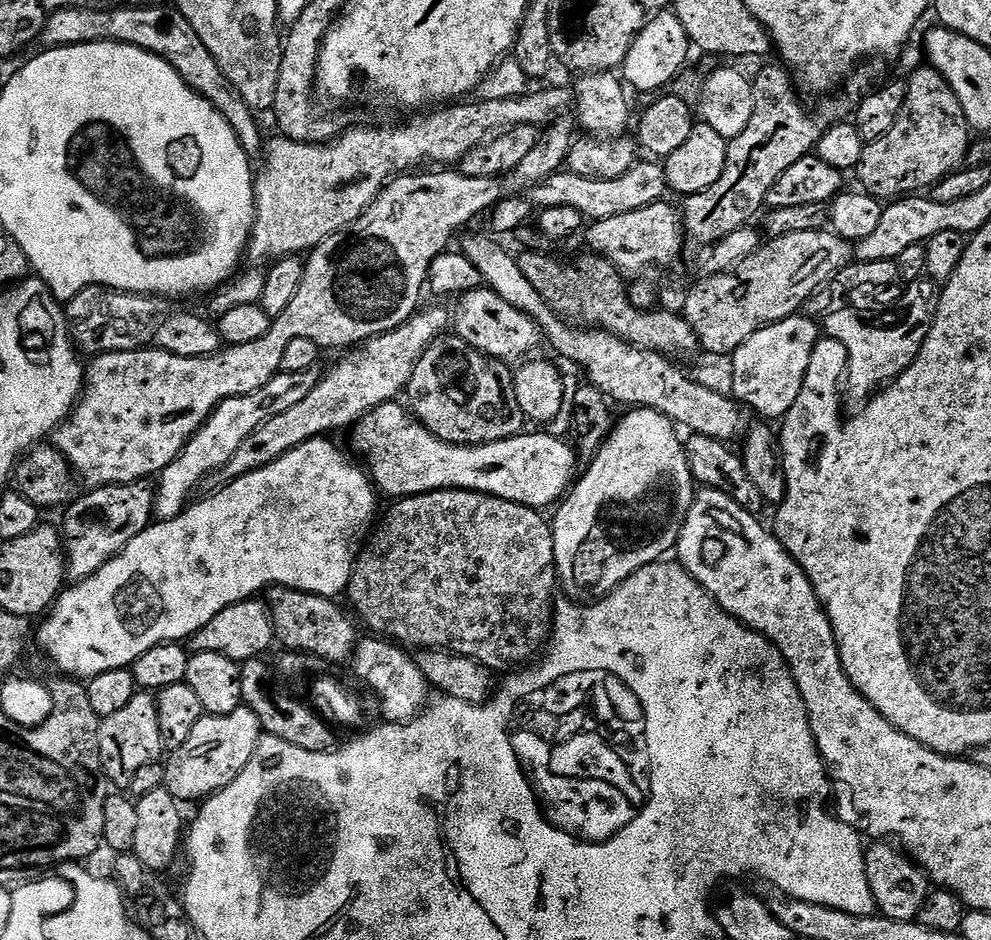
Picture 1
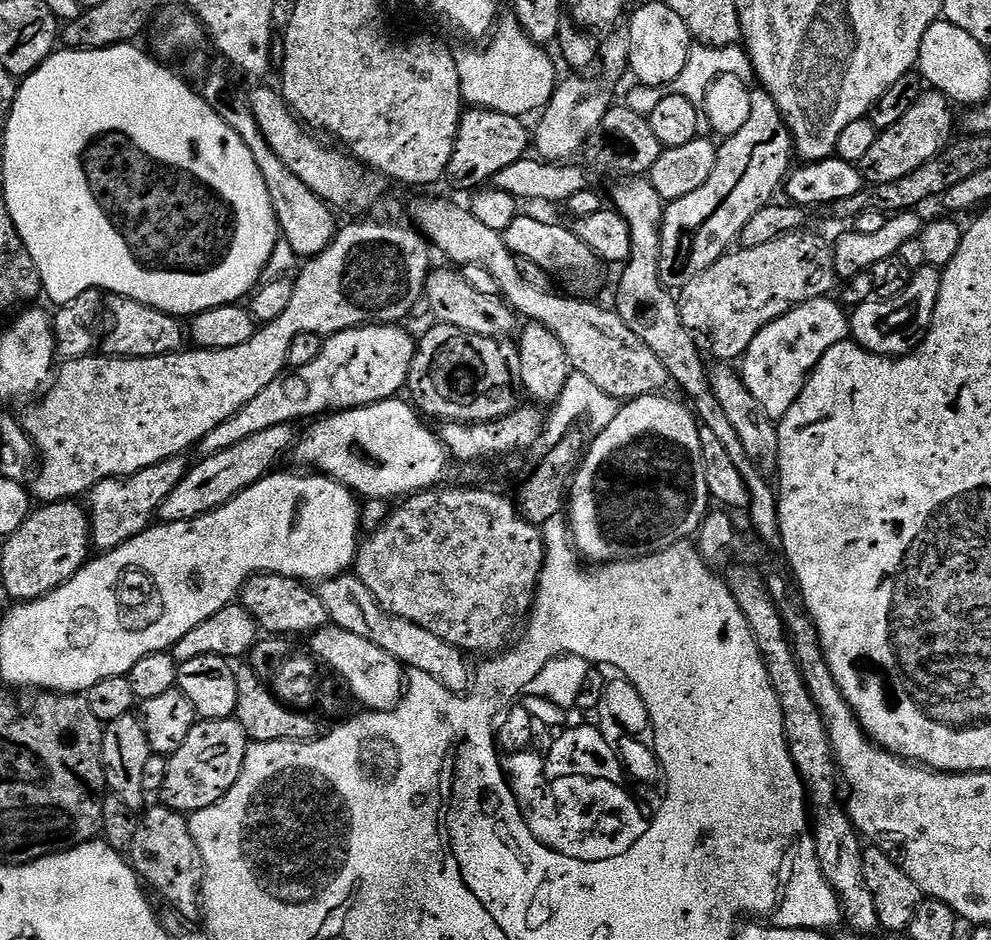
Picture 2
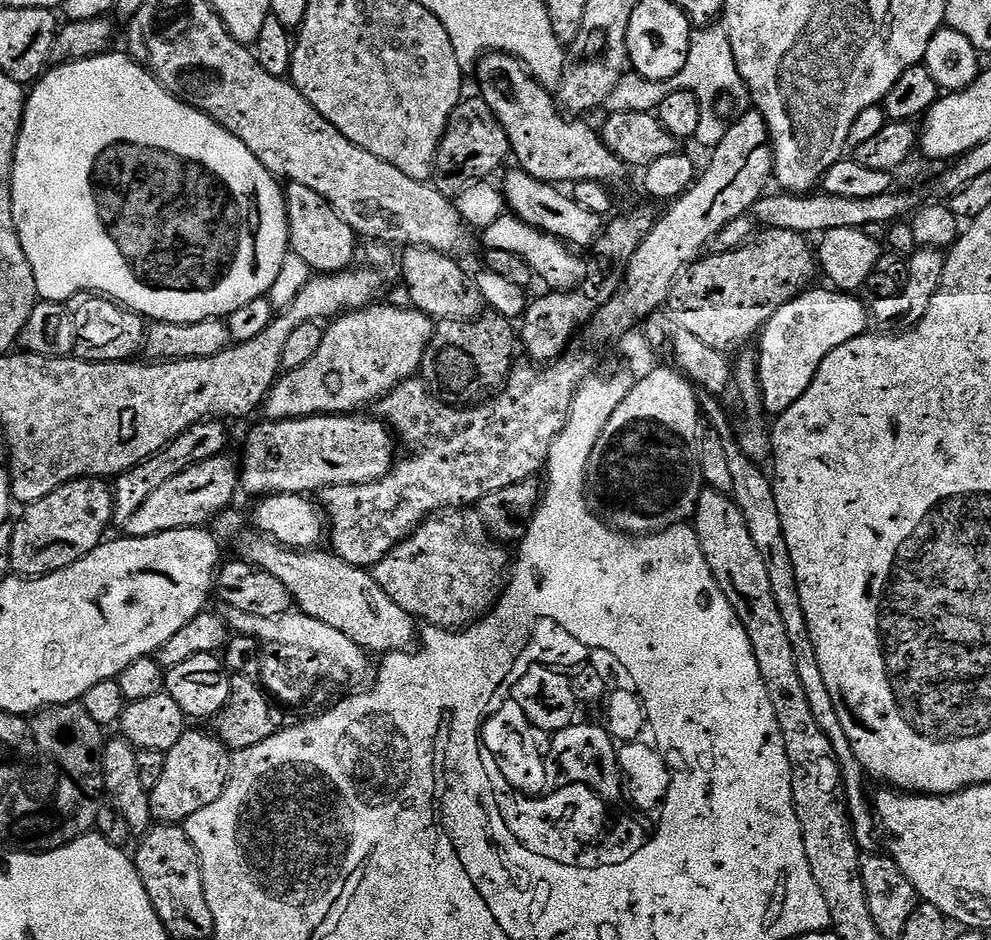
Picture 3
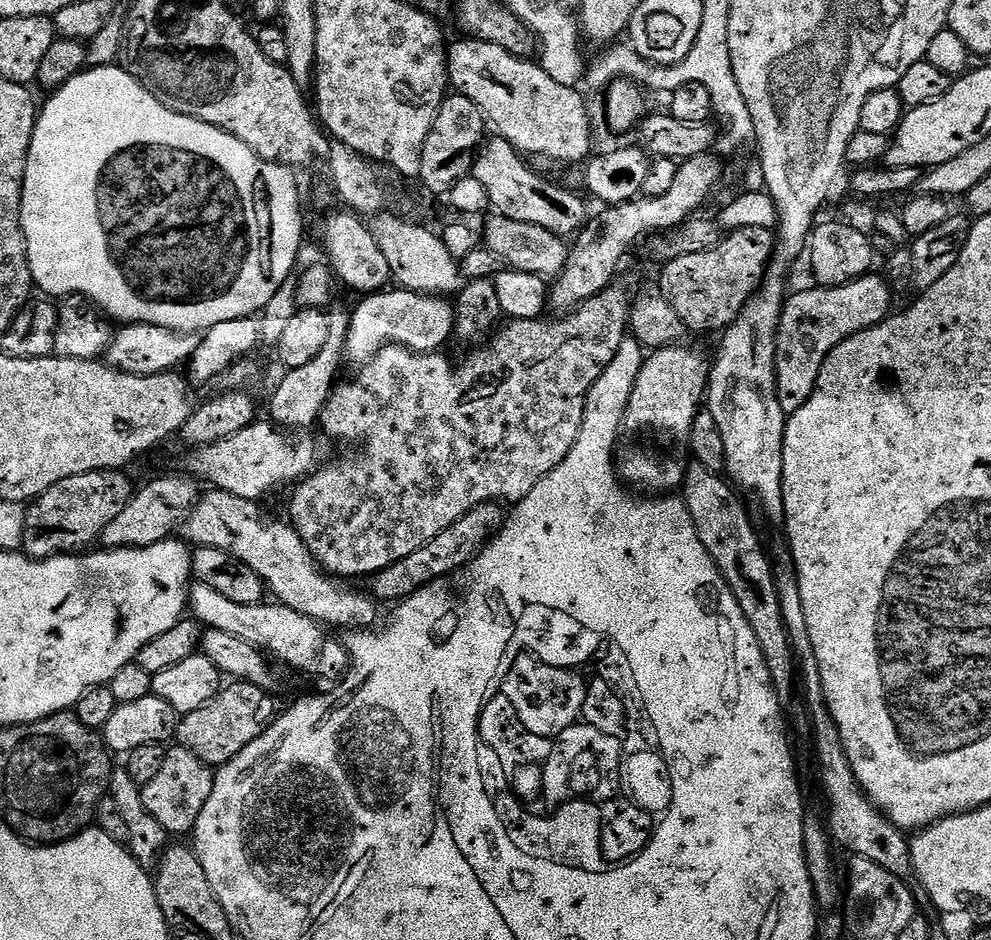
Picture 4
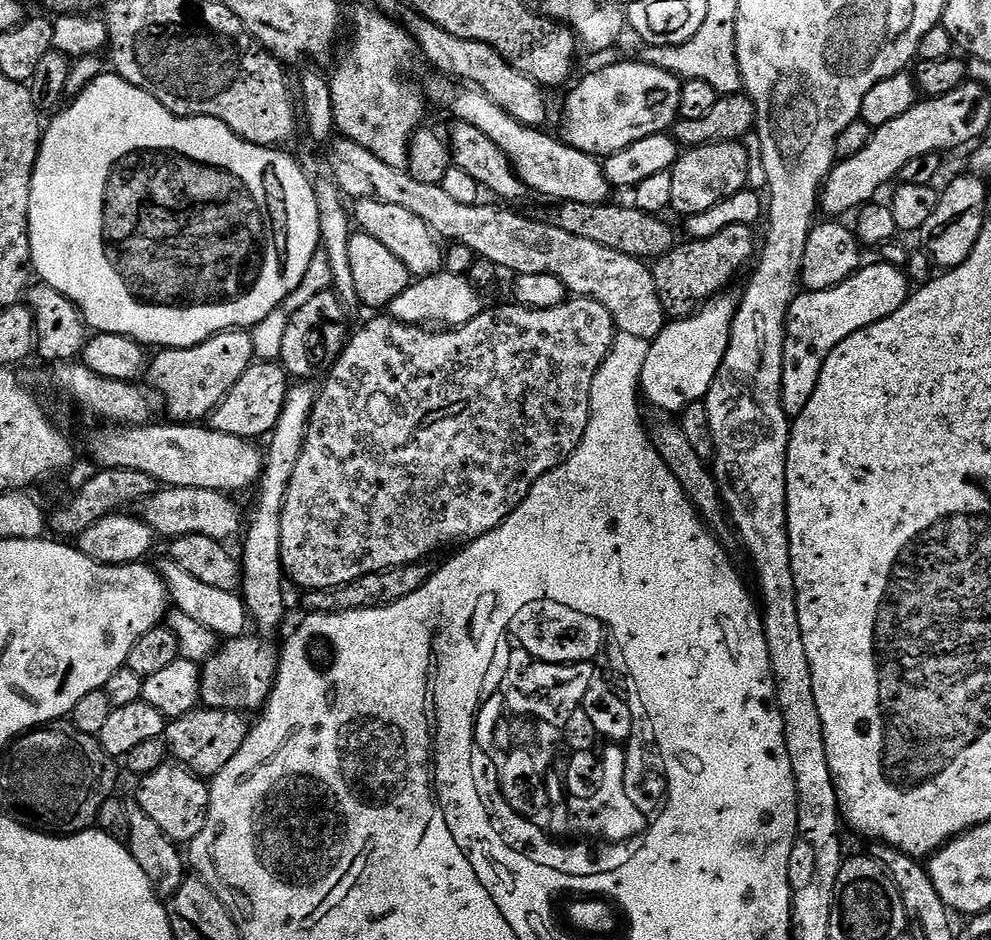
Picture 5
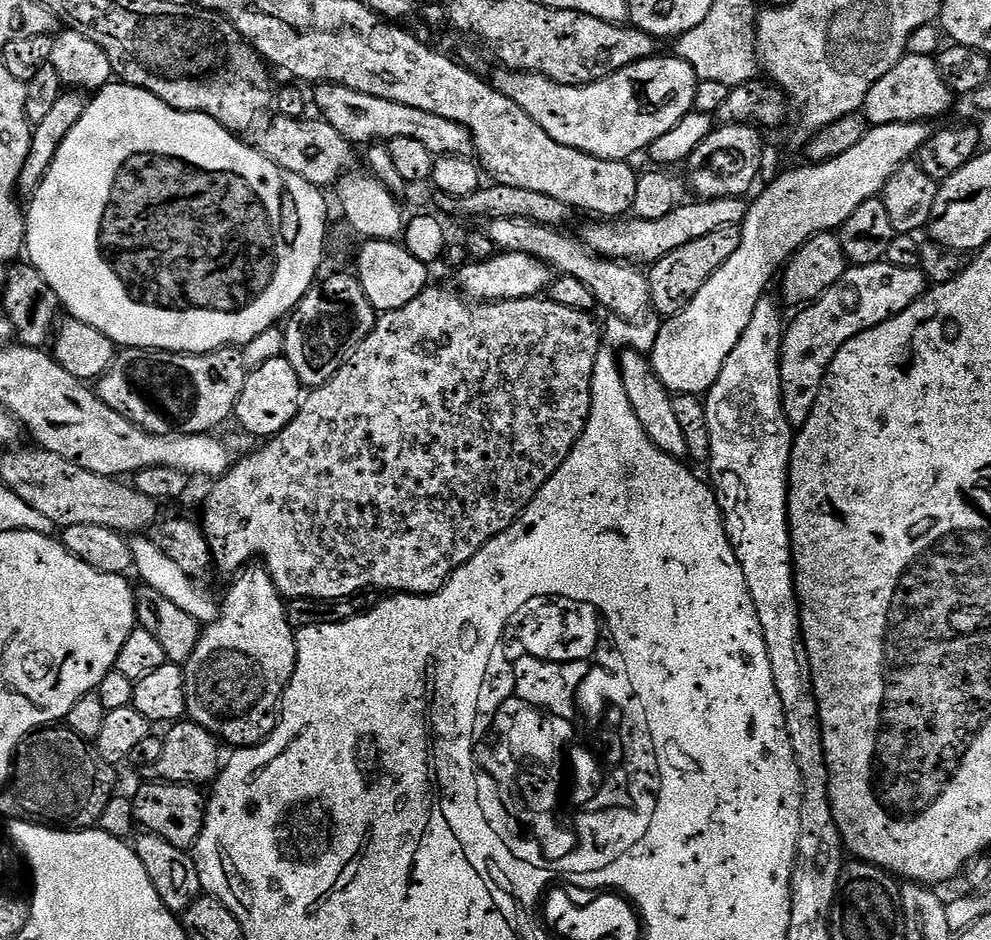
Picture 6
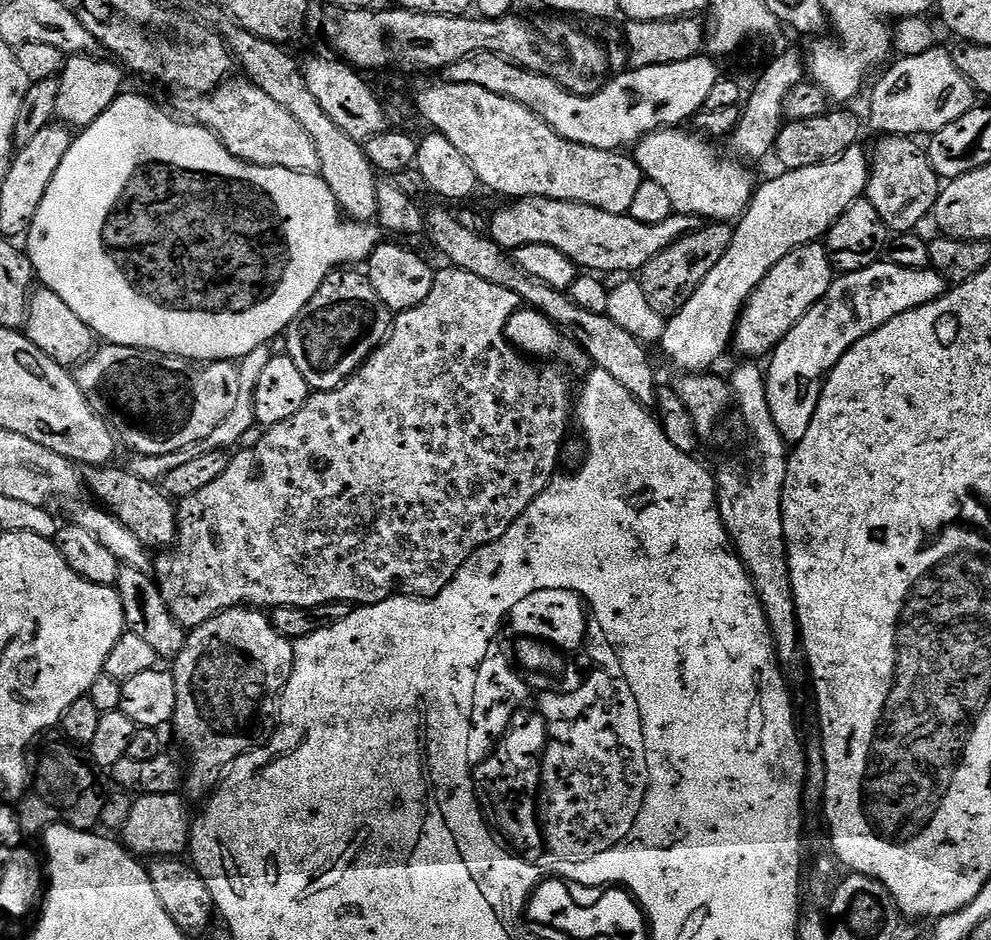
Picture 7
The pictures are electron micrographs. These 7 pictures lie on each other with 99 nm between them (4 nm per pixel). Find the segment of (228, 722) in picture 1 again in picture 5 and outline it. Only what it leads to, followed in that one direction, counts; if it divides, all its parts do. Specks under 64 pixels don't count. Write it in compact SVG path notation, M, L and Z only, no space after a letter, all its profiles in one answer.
M169 762L158 770L139 777L140 789L134 796L135 803L140 805L152 821L177 845L187 845L198 834L202 834L202 826L206 826L208 807L210 806L209 785L199 776L195 776L189 768L182 764Z

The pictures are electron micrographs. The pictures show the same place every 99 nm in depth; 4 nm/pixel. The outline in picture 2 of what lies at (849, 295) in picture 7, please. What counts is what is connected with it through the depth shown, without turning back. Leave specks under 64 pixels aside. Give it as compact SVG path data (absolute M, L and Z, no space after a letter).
M821 298L790 309L782 318L767 324L744 351L738 364L740 377L772 420L778 422L798 402L798 394L802 394L813 370L822 362L822 354L849 339L849 313L837 304L832 298Z

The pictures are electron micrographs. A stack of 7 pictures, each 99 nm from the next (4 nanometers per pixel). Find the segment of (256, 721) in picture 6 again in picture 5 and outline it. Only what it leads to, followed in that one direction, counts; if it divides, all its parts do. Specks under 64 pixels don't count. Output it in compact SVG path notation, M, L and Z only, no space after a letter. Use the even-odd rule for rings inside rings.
M296 382L288 389L286 406L282 406L282 414L278 418L274 430L270 433L270 439L267 441L267 443L269 442L268 452L266 448L264 470L261 472L258 481L260 493L256 496L256 509L253 510L252 520L250 516L250 523L242 536L244 556L239 557L242 569L242 599L244 607L248 609L249 617L255 623L257 620L264 628L276 628L284 620L284 584L286 585L286 577L284 575L284 563L282 562L282 546L280 545L282 542L282 510L286 506L286 498L290 490L290 478L294 478L294 466L298 466L298 454L302 454L302 446L306 442L306 434L308 433L310 414L314 410L314 402L318 395L317 389L315 387L312 389L308 384L311 383ZM245 634L223 641L215 653L202 664L200 669L200 704L206 708L217 708L227 712L242 712L252 714L252 711L263 709L268 702L268 696L276 684L278 669L278 652L264 640L259 640L253 634Z

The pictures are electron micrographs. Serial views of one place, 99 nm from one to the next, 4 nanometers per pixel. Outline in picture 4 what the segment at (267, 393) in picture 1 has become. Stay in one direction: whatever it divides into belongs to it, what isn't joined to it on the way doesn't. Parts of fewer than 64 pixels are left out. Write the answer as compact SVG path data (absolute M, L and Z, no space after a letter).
M385 290L365 295L355 309L351 309L347 359L363 366L372 361L389 344L400 344L411 352L440 352L443 344L454 336L454 308L447 299L420 296L416 292Z

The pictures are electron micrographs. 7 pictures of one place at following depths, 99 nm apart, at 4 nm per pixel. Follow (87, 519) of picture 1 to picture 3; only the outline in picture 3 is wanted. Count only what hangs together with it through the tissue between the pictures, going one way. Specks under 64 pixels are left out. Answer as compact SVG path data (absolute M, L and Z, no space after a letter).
M220 418L198 422L182 434L178 434L178 438L171 440L161 452L155 452L150 459L138 462L138 466L134 466L129 472L122 472L115 477L111 485L112 524L122 526L130 522L130 518L142 507L142 502L146 502L146 498L150 498L154 490L159 490L166 482L166 478L174 478L174 474L182 474L182 470L190 466L221 455L228 444L228 432L224 429L224 424L225 421Z

